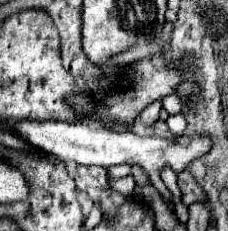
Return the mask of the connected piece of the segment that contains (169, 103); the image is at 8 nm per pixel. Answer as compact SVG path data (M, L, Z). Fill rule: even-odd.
M172 94L172 96L166 96L164 100L162 100L162 106L164 106L164 110L168 112L168 114L180 114L182 112L182 100L176 96L176 94Z

